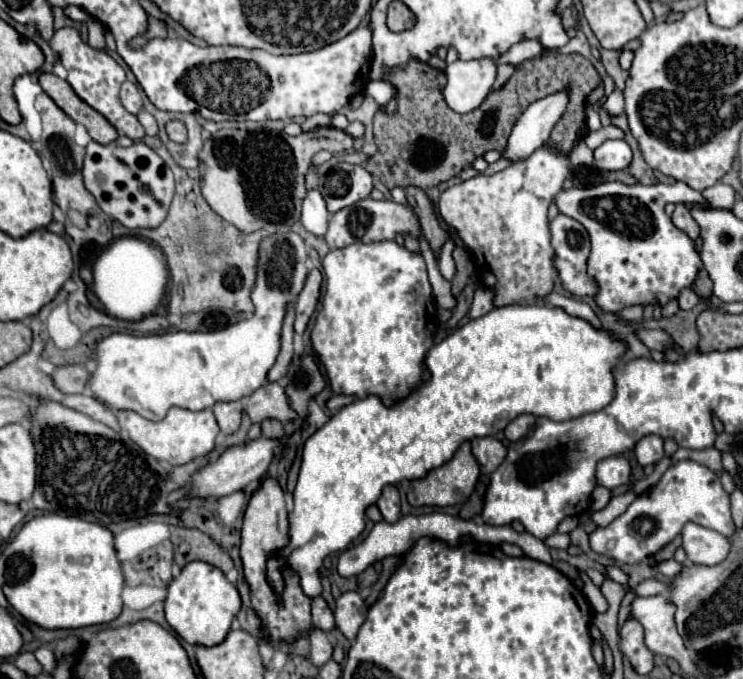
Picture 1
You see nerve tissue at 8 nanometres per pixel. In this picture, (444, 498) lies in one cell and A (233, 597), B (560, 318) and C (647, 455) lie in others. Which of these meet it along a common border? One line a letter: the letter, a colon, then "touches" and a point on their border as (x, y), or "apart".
A: apart
B: touches (441, 464)
C: apart

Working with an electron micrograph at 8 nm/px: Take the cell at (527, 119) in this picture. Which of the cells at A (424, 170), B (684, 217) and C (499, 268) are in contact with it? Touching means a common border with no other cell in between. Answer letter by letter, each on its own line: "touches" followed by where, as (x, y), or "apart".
A: touches (563, 112)
B: apart
C: touches (529, 156)

